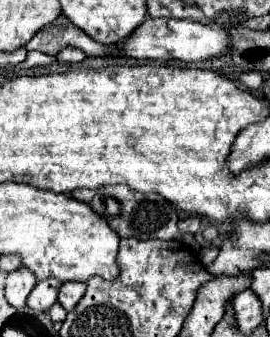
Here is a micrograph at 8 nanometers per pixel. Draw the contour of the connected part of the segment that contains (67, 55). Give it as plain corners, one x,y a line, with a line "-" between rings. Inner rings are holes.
64,47
56,59
58,61
66,61
66,63
76,63
76,61
82,61
86,55
80,51
80,49
74,49
74,47

